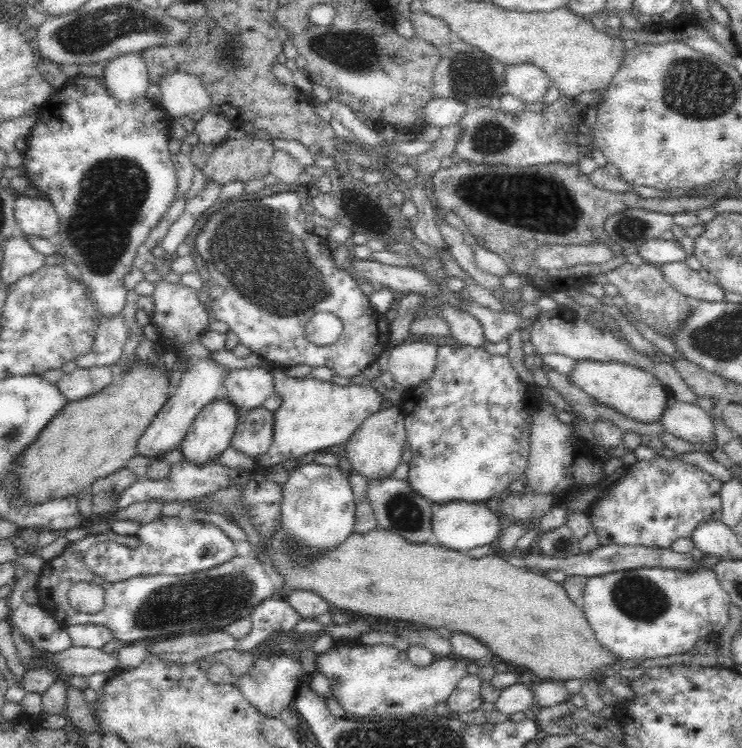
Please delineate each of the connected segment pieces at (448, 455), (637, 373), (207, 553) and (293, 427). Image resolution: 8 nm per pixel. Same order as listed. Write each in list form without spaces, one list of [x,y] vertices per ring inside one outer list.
[[[468,344],[437,346],[437,359],[430,378],[408,388],[400,404],[402,414],[405,416],[406,446],[409,447],[411,452],[407,482],[417,494],[426,498],[431,504],[446,504],[446,502],[458,502],[460,500],[482,503],[508,493],[507,489],[510,484],[524,479],[530,452],[530,428],[532,428],[534,412],[539,408],[539,403],[539,399],[533,393],[533,386],[522,380],[520,373],[510,363],[506,355],[490,354],[483,346]]]
[[[577,360],[567,374],[569,381],[590,398],[638,421],[658,421],[667,404],[665,386],[646,368],[618,361]]]
[[[170,513],[162,514],[160,519],[152,523],[143,525],[136,534],[141,539],[140,547],[123,546],[116,541],[96,541],[84,554],[83,560],[87,569],[101,576],[106,582],[118,582],[134,578],[140,575],[168,575],[182,576],[188,573],[206,571],[216,566],[229,562],[235,558],[236,550],[232,540],[230,540],[222,530],[214,525],[202,524],[186,520],[184,516],[170,516]]]
[[[279,369],[274,371],[274,387],[281,398],[280,405],[273,411],[273,437],[266,454],[258,456],[259,466],[267,468],[285,460],[308,458],[308,454],[320,450],[334,450],[344,445],[365,421],[385,405],[383,396],[372,387],[351,383],[340,387],[332,380],[323,381],[312,375],[304,378],[289,377]]]

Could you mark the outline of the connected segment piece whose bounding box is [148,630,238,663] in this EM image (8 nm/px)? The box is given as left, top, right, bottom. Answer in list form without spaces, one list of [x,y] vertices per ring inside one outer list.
[[[225,630],[218,632],[208,632],[208,634],[186,633],[186,636],[175,640],[148,640],[155,645],[151,648],[152,653],[168,659],[168,661],[178,661],[178,663],[191,663],[197,658],[217,653],[219,650],[232,650],[236,648],[238,639],[234,639],[232,634]]]

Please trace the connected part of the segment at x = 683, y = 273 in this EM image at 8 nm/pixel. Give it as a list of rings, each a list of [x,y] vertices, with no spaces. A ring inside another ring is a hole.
[[[686,261],[669,262],[659,266],[664,280],[677,292],[693,300],[708,302],[724,301],[724,290],[718,285],[708,283],[701,273],[686,265]]]

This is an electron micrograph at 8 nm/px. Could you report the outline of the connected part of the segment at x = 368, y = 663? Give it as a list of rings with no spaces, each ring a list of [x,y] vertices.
[[[333,639],[332,646],[326,652],[317,653],[316,666],[330,679],[331,696],[343,708],[343,716],[356,720],[390,716],[408,718],[416,714],[432,713],[436,704],[446,702],[452,696],[456,684],[467,674],[465,664],[456,658],[434,658],[428,666],[420,667],[409,661],[406,651],[390,645],[366,645],[352,639]]]

